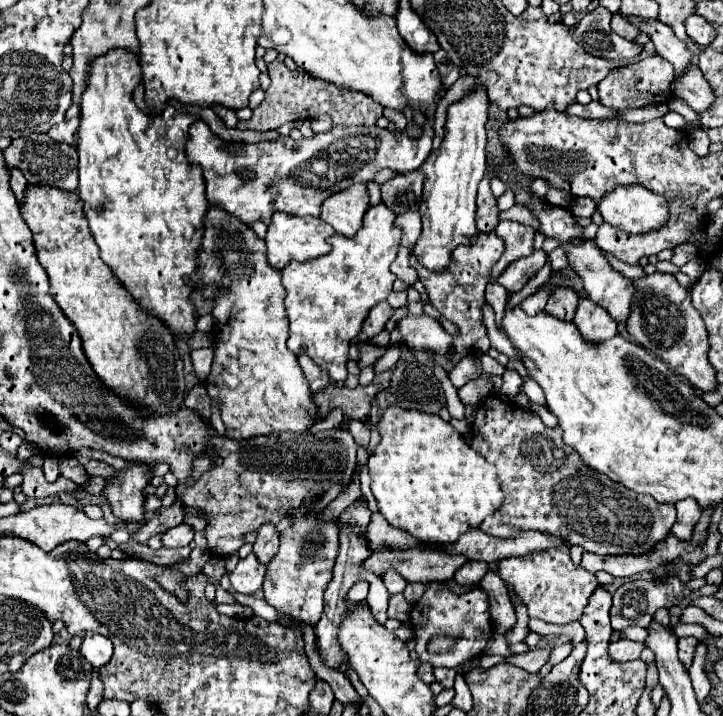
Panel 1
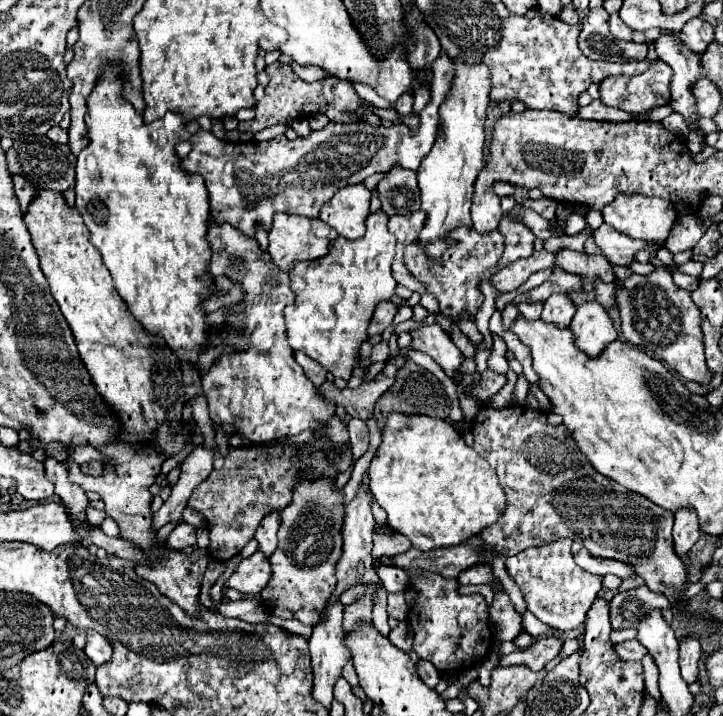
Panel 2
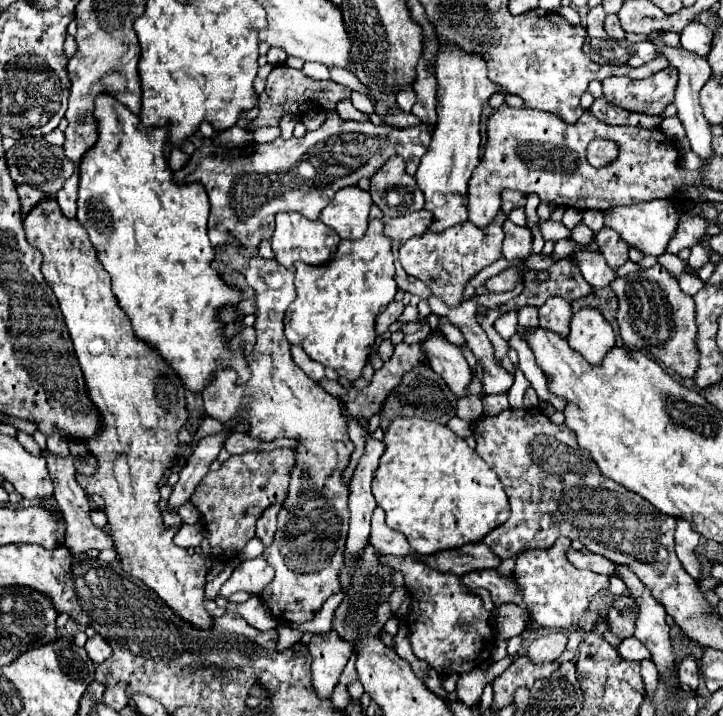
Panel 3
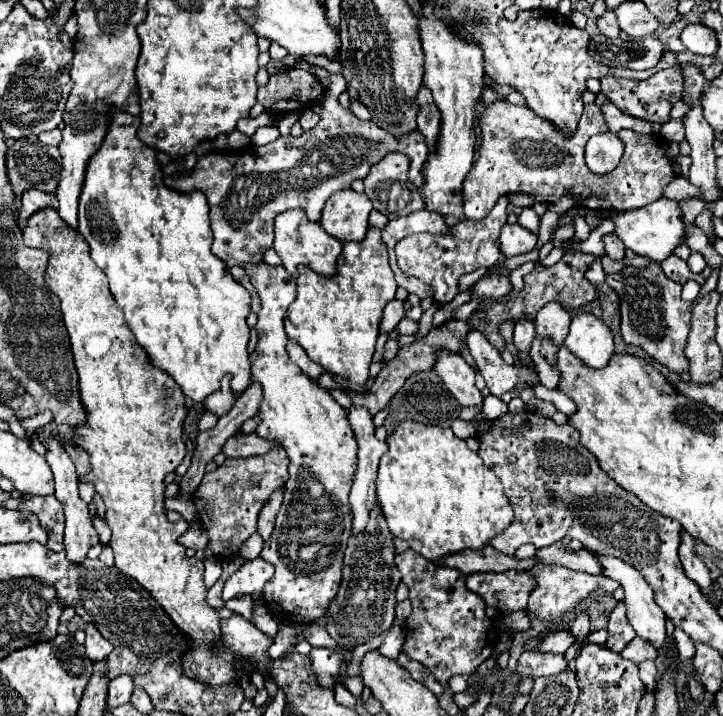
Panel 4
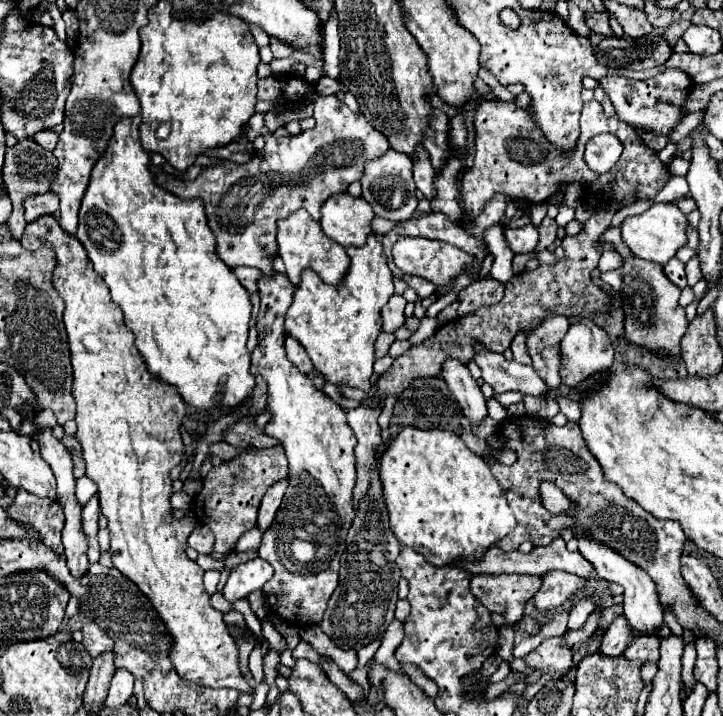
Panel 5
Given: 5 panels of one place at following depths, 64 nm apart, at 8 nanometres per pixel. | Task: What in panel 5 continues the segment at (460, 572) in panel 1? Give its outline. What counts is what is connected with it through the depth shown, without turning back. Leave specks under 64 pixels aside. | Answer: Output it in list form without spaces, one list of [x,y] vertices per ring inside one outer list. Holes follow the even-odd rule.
[[[476,574],[470,590],[490,612],[506,614],[506,622],[516,624],[540,584],[542,578],[532,574]]]

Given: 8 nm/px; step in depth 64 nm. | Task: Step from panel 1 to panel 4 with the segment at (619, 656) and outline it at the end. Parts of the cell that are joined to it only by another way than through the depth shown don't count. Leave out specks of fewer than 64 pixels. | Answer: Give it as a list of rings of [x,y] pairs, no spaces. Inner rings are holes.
[[[638,636],[620,652],[622,658],[628,658],[636,664],[644,662],[644,660],[656,660],[656,648],[652,644],[648,644],[646,640],[638,640]]]

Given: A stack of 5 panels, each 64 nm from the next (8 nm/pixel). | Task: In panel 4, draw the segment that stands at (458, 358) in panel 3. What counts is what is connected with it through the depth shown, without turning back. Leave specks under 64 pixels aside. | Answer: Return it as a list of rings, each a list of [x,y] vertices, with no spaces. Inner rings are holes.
[[[440,352],[434,372],[462,406],[482,406],[482,394],[474,384],[474,370],[458,352]]]

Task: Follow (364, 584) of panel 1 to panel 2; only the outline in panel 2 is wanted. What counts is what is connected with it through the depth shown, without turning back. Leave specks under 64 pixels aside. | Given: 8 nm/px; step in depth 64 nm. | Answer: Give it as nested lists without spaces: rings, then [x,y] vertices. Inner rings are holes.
[[[363,584],[353,586],[339,596],[339,601],[344,606],[349,605],[354,601],[359,600],[364,595],[365,590],[366,586]]]

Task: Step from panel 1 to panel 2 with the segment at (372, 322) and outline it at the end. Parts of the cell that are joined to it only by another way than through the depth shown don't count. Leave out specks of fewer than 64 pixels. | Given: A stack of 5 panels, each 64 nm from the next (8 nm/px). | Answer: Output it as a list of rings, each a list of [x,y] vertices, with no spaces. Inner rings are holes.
[[[380,302],[380,304],[376,306],[376,312],[374,312],[370,324],[368,324],[368,334],[370,334],[370,336],[382,334],[382,332],[390,326],[396,310],[398,310],[396,304],[392,304],[392,302]]]

